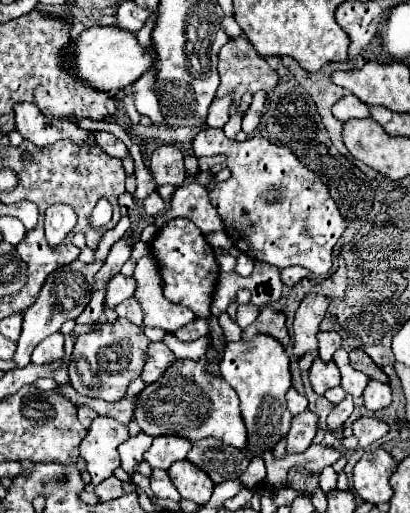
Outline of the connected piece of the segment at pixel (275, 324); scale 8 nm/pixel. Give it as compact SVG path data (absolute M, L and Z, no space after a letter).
M271 306L261 308L257 320L243 330L241 338L249 342L249 340L253 340L257 334L273 336L273 338L279 340L283 346L287 346L287 344L289 344L289 334L287 334L287 328L285 328L285 314L273 310Z

